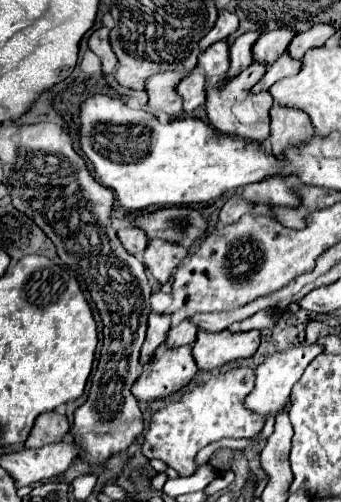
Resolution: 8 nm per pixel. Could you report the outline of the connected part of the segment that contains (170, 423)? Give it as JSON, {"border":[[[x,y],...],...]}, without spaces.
{"border":[[[238,368],[224,376],[214,376],[192,392],[186,392],[178,402],[172,402],[152,414],[152,424],[144,434],[142,454],[146,458],[160,458],[168,462],[168,466],[178,470],[180,476],[194,474],[194,456],[204,446],[222,438],[252,438],[262,430],[264,418],[258,418],[258,414],[250,414],[242,406],[244,396],[252,388],[254,370]]]}

